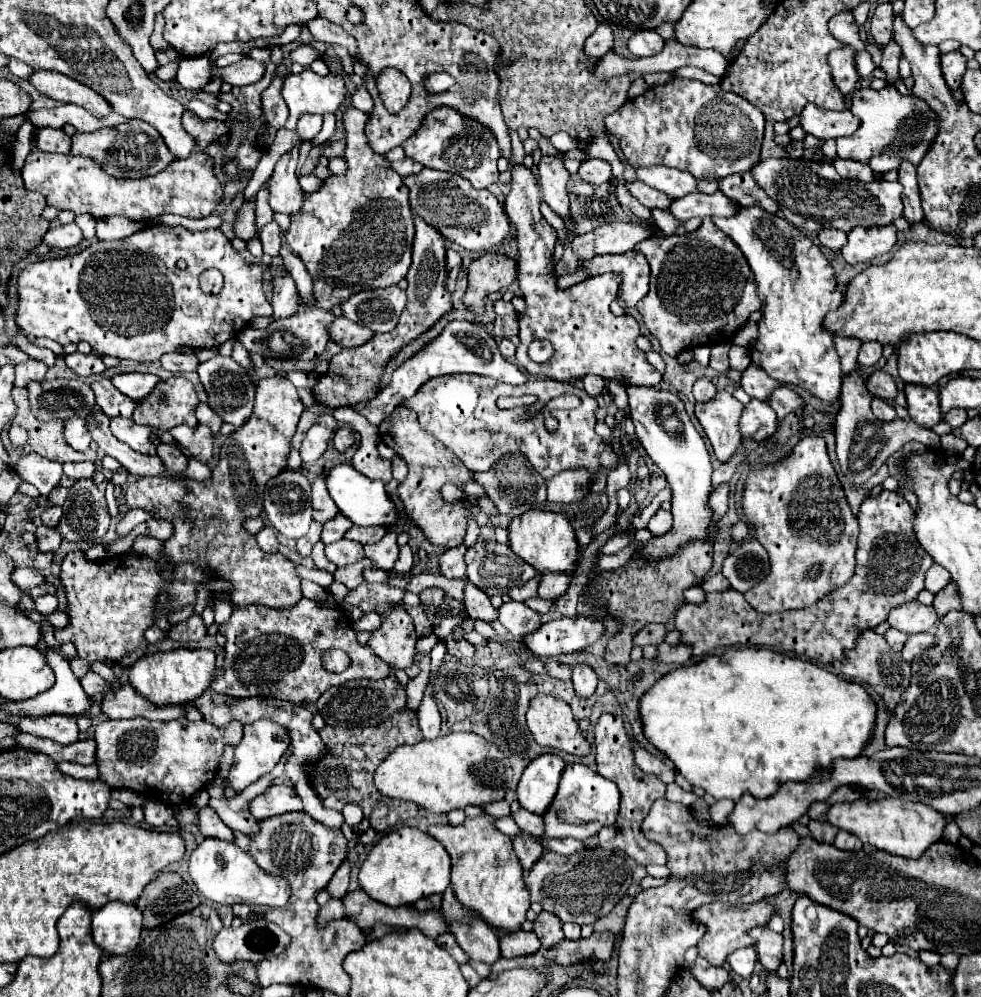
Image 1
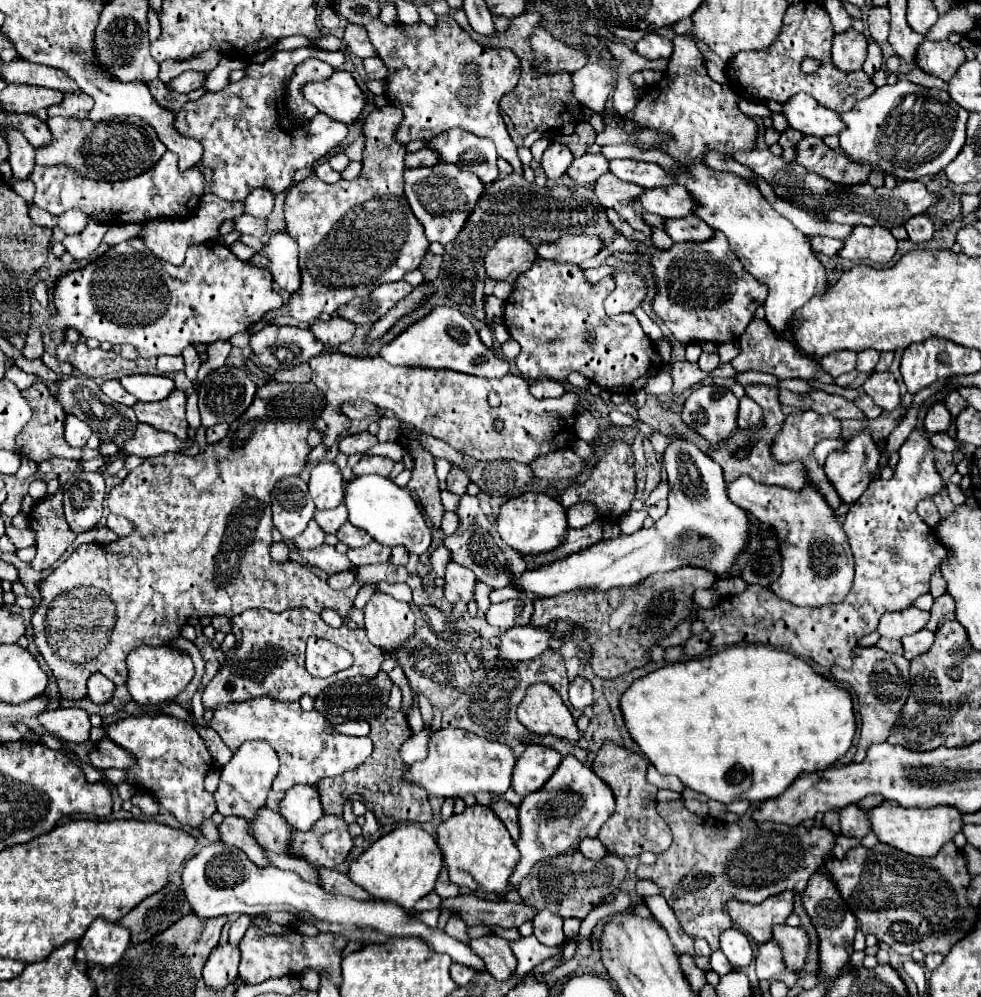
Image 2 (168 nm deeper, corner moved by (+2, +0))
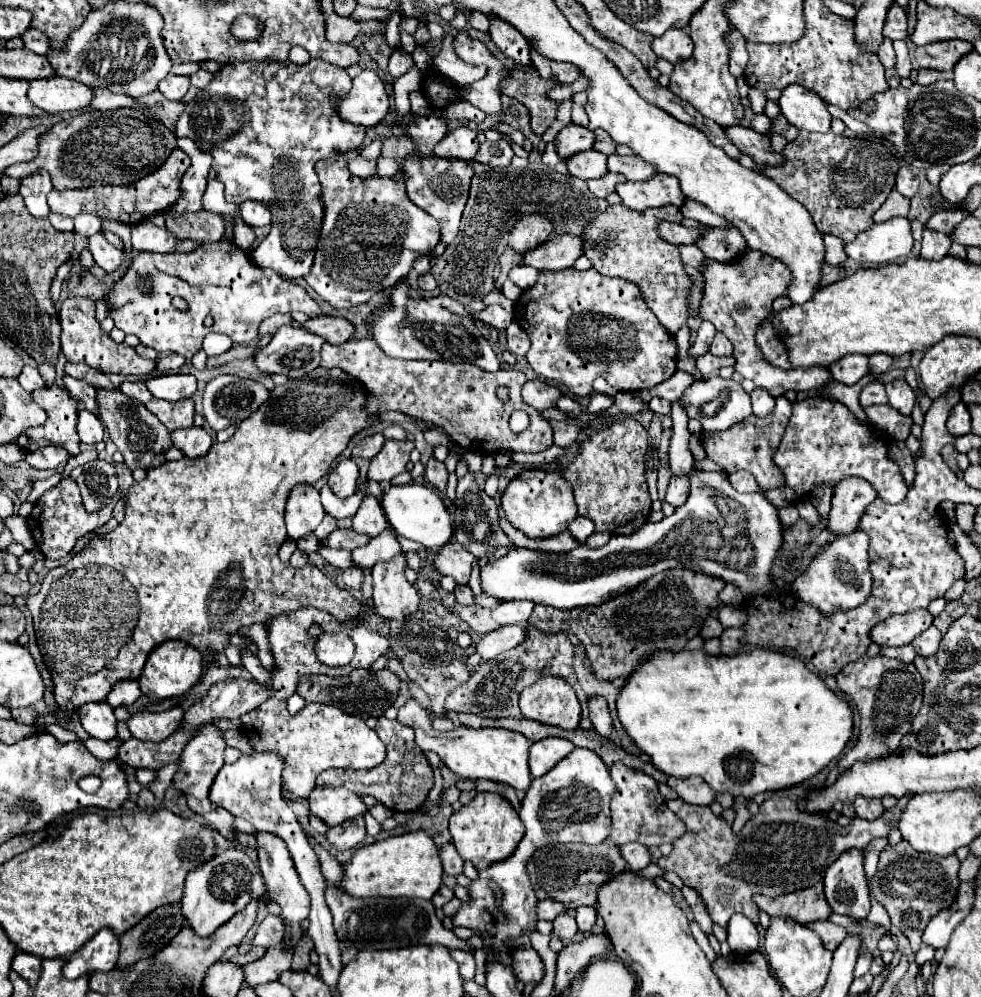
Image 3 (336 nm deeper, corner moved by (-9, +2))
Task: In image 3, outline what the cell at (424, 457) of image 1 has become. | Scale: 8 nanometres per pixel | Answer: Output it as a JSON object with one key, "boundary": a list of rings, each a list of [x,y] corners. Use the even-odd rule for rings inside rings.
{"boundary":[[[431,457],[431,461],[429,461],[429,465],[425,467],[425,481],[429,483],[429,485],[433,485],[435,489],[439,489],[439,491],[443,491],[445,489],[445,485],[447,485],[447,469],[445,469],[445,465],[441,463],[441,461],[437,461],[435,457]]]}

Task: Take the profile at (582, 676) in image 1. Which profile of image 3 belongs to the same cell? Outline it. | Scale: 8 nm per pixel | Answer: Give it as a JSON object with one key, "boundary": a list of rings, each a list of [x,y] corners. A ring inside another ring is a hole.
{"boundary":[[[589,699],[589,719],[593,723],[593,731],[603,735],[605,739],[611,739],[611,715],[607,709],[605,699]]]}

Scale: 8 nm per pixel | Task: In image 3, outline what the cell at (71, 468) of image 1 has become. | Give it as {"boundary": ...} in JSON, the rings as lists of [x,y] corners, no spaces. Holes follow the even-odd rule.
{"boundary":[[[53,445],[41,447],[41,449],[25,455],[25,461],[37,469],[57,469],[57,465],[67,463],[67,459],[69,459],[69,453],[65,449],[53,447]]]}

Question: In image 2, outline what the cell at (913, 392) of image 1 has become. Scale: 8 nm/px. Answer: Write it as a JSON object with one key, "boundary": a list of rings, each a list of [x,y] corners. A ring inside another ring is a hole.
{"boundary":[[[932,403],[926,409],[926,417],[924,417],[924,429],[928,433],[944,433],[948,429],[952,421],[952,415],[948,413],[948,409],[944,407],[944,403]]]}

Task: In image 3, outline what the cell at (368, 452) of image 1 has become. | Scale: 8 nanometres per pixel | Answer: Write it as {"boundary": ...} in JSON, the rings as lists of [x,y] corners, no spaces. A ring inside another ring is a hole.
{"boundary":[[[385,441],[383,449],[371,459],[367,477],[379,483],[391,481],[395,475],[405,471],[413,447],[413,441]]]}

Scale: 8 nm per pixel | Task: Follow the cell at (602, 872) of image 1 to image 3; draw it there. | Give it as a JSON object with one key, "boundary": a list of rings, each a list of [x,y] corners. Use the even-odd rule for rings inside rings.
{"boundary":[[[567,843],[567,845],[545,845],[539,847],[533,857],[527,861],[527,875],[531,879],[531,887],[537,899],[557,899],[567,905],[567,909],[577,909],[581,905],[595,905],[595,895],[599,883],[611,879],[619,871],[627,869],[623,855],[619,855],[619,847],[615,843]]]}

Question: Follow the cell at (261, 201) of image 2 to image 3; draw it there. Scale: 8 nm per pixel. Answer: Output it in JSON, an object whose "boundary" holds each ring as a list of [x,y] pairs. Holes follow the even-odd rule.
{"boundary":[[[245,201],[239,205],[239,213],[241,213],[241,219],[249,225],[249,227],[263,227],[263,225],[269,225],[271,223],[271,215],[267,213],[265,207],[261,207],[259,201]]]}

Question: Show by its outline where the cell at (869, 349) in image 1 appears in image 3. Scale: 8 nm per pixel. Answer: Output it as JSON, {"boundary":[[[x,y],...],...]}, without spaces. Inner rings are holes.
{"boundary":[[[883,353],[871,355],[871,357],[869,357],[869,371],[871,371],[871,373],[877,373],[877,375],[881,375],[881,373],[885,373],[885,371],[889,369],[891,361],[893,361],[893,357],[889,357],[889,355],[883,355]]]}

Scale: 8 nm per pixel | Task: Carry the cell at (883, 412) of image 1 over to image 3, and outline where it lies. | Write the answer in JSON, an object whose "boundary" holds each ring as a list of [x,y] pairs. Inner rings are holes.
{"boundary":[[[873,381],[867,387],[863,387],[861,389],[861,395],[859,395],[859,403],[861,403],[861,407],[871,407],[871,405],[887,403],[887,395],[885,395],[883,383]]]}

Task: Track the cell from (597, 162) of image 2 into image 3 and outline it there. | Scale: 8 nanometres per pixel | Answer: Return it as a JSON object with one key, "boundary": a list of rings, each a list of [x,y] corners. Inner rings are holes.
{"boundary":[[[583,151],[565,159],[567,171],[579,179],[599,179],[607,173],[607,155],[599,151]]]}

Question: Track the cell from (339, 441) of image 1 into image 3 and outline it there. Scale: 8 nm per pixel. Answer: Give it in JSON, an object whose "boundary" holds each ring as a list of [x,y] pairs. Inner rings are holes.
{"boundary":[[[375,433],[371,437],[365,437],[361,443],[353,447],[353,457],[363,457],[363,459],[373,459],[385,443],[385,437],[381,433]]]}

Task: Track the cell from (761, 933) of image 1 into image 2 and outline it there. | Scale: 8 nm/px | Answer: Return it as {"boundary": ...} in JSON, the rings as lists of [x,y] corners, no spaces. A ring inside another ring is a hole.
{"boundary":[[[776,925],[772,929],[772,941],[776,941],[776,945],[782,949],[782,959],[786,969],[790,971],[802,969],[808,951],[808,937],[804,929]]]}

